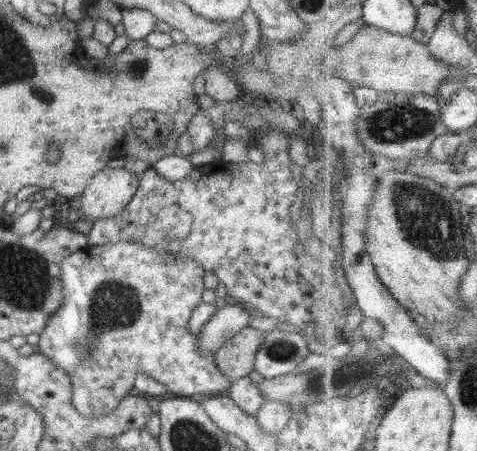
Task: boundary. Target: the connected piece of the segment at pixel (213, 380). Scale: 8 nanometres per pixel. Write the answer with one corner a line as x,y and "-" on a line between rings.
120,241
116,244
108,244
104,246
85,246
83,249
77,250
68,257
64,256
64,261
60,265
60,280
65,292
65,301
62,306
56,310
54,314
48,319
46,326
39,334
39,350
44,356
64,369
71,378
73,385
73,406
80,412
80,415
85,418
101,418
108,416
118,407
118,404
128,395
135,386
135,377
138,371
144,373
164,384
170,393
174,393
177,397
199,398
201,396
214,396
225,394
232,387
229,378
221,374
216,361
214,361
214,354
204,355
198,347
198,333
188,331
188,322
192,316
194,309
202,302
202,294
204,294
204,267
182,255
172,255
166,251
158,251
154,247
138,243
138,241

